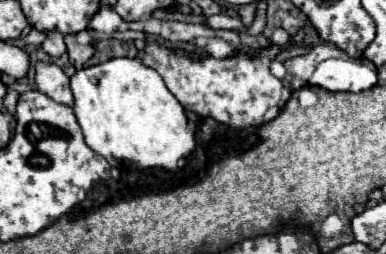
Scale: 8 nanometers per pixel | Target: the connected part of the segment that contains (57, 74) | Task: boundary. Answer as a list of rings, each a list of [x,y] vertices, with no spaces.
[[[43,61],[35,63],[35,85],[41,93],[49,95],[57,103],[63,103],[63,105],[73,103],[69,77],[55,63],[43,63]]]

